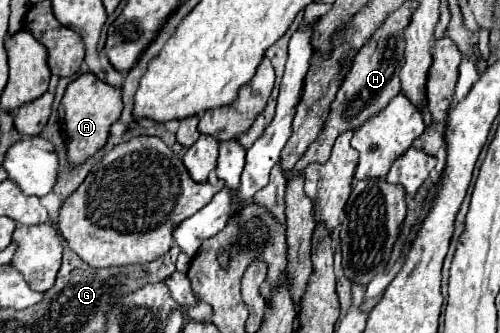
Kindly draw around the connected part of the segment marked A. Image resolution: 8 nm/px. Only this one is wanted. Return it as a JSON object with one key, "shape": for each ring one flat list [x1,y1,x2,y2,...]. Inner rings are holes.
{"shape":[[84,72,80,78,68,84,64,98,60,102,58,114,60,114,58,118,62,124,62,132,66,136,68,162,72,166,80,166,106,146,110,128,122,114,122,94,118,88,112,88,106,82,100,82,92,72]]}

